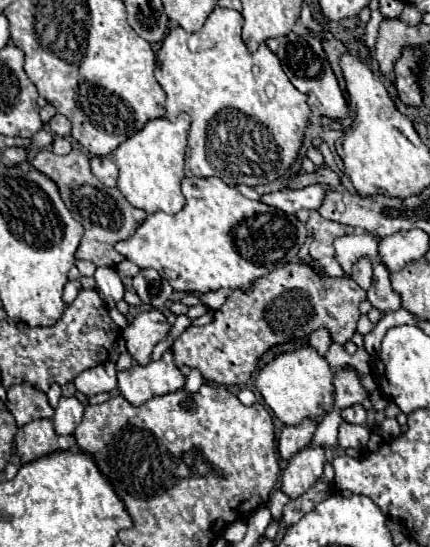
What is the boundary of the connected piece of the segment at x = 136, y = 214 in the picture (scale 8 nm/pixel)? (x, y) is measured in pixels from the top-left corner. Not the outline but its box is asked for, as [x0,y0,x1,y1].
[32,148,146,268]

